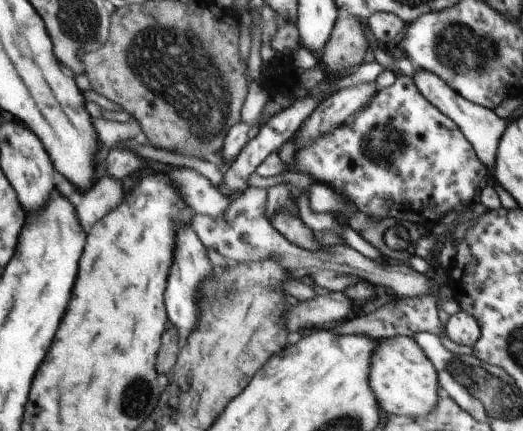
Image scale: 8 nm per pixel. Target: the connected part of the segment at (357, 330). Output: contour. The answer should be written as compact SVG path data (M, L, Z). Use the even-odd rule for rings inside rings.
M431 292L419 298L396 298L393 304L385 304L366 316L351 315L345 321L332 326L331 329L335 330L335 334L367 334L369 338L375 338L375 340L395 338L395 336L414 337L419 332L431 332L441 338L443 346L452 354L472 355L474 353L472 347L459 345L445 336L445 328L438 316L437 298L438 296Z

